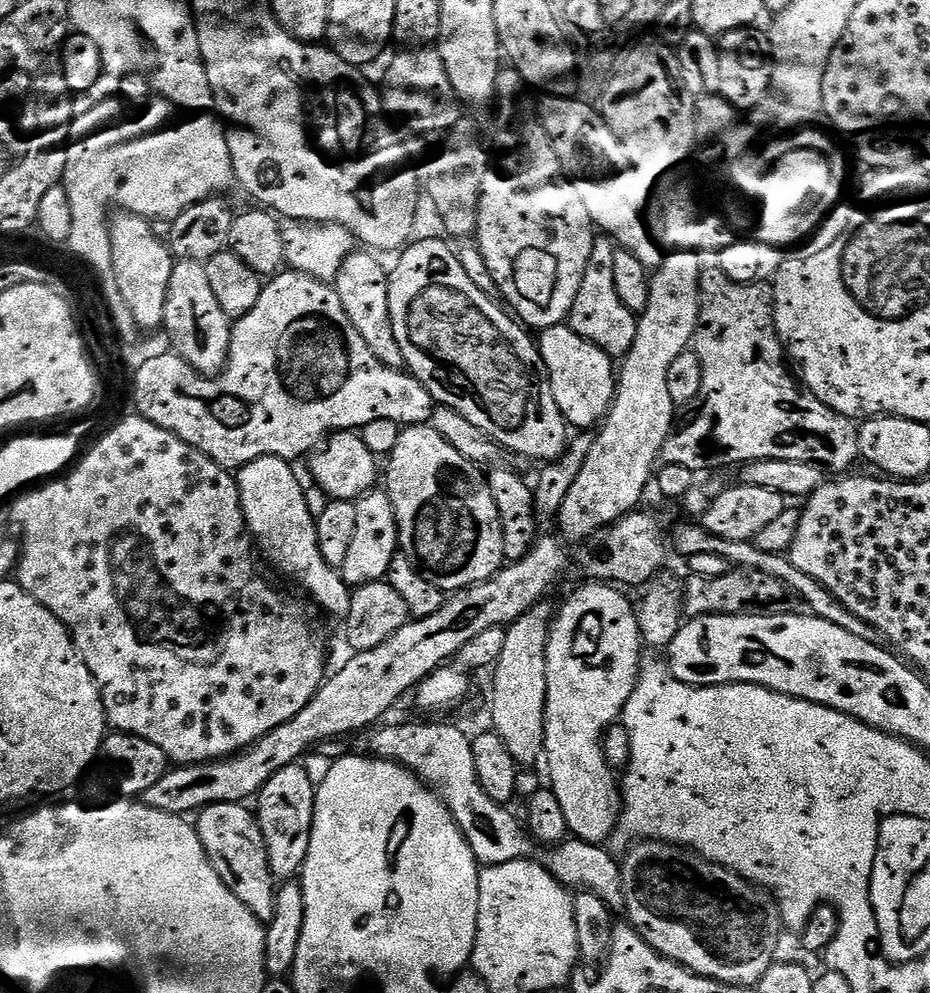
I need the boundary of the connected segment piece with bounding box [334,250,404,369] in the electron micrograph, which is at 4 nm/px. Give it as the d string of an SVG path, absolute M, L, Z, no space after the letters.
M354 250L342 262L340 273L334 281L334 287L346 310L346 318L354 322L354 330L362 334L374 358L378 358L378 362L391 368L403 369L402 346L398 346L398 338L394 338L394 326L390 322L390 306L388 305L390 272L387 267L383 268L375 258L377 259L371 251Z

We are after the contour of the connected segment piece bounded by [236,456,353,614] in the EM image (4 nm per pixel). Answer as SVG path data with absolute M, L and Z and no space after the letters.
M263 456L244 465L236 476L240 487L240 505L244 520L255 547L264 551L264 556L284 576L297 580L314 601L317 609L346 614L350 610L353 589L322 558L318 550L318 534L314 508L304 497L304 488L296 477L296 472L287 460L273 456Z

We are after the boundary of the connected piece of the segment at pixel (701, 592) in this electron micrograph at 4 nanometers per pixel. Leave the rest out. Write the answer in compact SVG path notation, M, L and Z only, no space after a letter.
M732 566L721 576L689 575L683 581L684 611L694 616L791 616L797 611L795 590L762 570Z

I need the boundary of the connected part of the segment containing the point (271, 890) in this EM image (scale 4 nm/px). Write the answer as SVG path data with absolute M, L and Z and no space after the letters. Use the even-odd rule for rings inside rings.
M243 803L208 804L199 809L194 820L194 831L200 835L204 853L222 882L262 922L272 919L278 881L272 874L268 861L268 847L260 829L255 811Z

